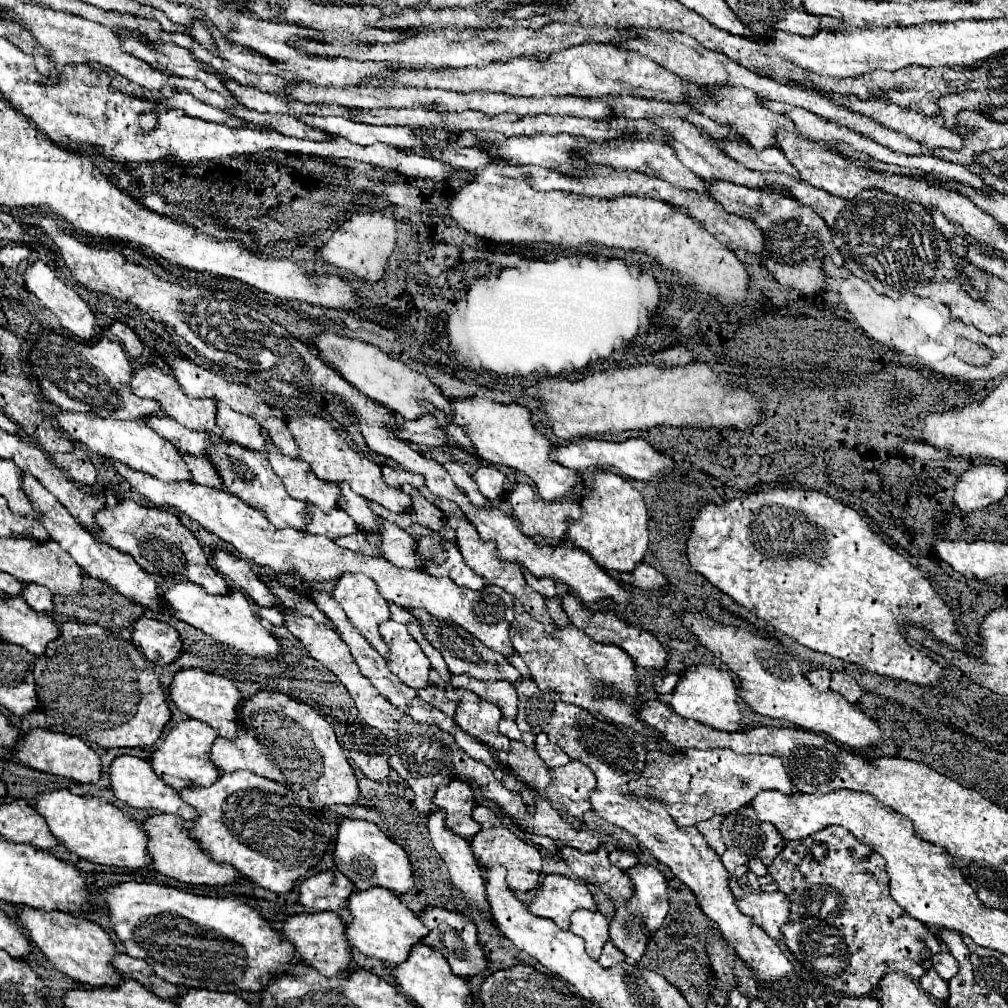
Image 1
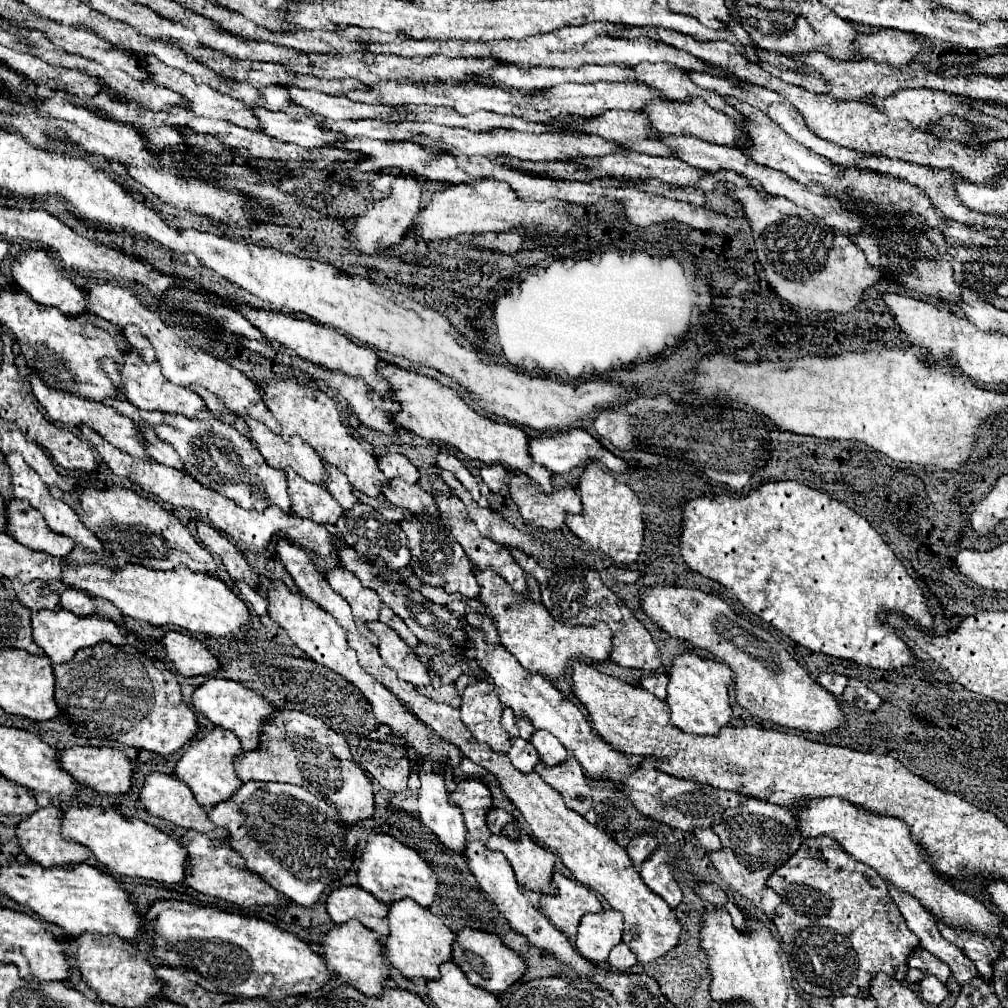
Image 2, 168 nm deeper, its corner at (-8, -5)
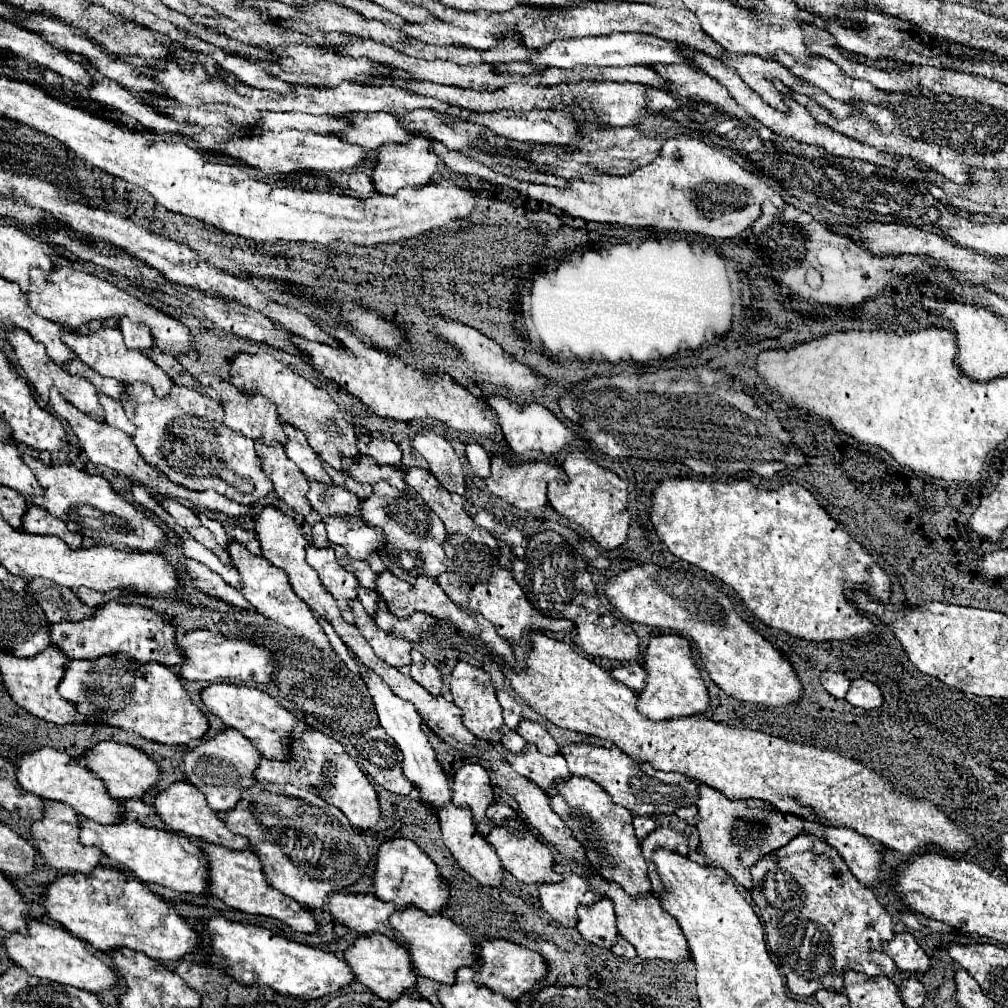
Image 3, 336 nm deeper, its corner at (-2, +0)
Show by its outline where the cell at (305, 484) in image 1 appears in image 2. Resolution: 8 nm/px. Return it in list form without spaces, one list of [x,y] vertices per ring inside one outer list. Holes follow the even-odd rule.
[[[244,419],[250,431],[250,441],[254,449],[266,459],[270,467],[286,469],[292,467],[298,475],[312,483],[324,485],[324,465],[322,459],[316,455],[316,451],[306,445],[296,435],[290,441],[282,441],[282,437],[274,435],[264,423],[254,419]]]

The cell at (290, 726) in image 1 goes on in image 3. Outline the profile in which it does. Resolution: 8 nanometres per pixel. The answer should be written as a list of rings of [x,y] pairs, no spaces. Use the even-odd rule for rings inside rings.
[[[306,726],[306,732],[294,734],[288,750],[292,752],[292,758],[290,758],[292,762],[290,760],[260,760],[254,772],[256,782],[294,784],[298,788],[310,790],[316,796],[324,798],[328,804],[338,806],[344,812],[344,816],[350,820],[350,824],[360,830],[372,828],[378,822],[380,808],[378,808],[376,790],[336,738],[332,738],[330,734],[324,734],[322,730],[314,726]]]

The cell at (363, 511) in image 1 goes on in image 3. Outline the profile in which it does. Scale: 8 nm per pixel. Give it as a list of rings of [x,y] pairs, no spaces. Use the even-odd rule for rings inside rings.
[[[286,424],[284,430],[288,434],[288,446],[284,446],[288,458],[292,462],[296,462],[300,466],[300,470],[304,470],[304,474],[308,474],[308,478],[312,478],[316,482],[322,482],[326,486],[332,486],[332,480],[330,480],[330,476],[324,470],[324,462],[310,448],[308,440],[304,438],[304,434],[300,434],[300,430],[296,430],[290,424]]]

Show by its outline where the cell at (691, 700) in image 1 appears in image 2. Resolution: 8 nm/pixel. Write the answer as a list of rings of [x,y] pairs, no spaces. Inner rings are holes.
[[[682,653],[672,659],[672,669],[668,673],[668,697],[666,705],[670,707],[670,723],[680,727],[684,733],[698,735],[716,735],[732,719],[732,709],[728,703],[728,685],[732,683],[732,671],[720,661],[704,659],[696,653]]]

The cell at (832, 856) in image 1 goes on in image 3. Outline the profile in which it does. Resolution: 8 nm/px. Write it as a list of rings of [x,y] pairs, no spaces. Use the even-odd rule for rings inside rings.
[[[800,834],[788,846],[768,854],[768,858],[762,858],[750,870],[750,874],[756,882],[756,890],[750,890],[752,900],[758,904],[768,936],[768,946],[778,958],[790,992],[798,996],[812,996],[826,988],[842,992],[844,974],[848,970],[864,972],[868,976],[894,976],[898,972],[894,960],[882,950],[882,942],[894,936],[892,914],[884,904],[880,904],[868,886],[856,880],[838,850],[826,840],[814,834]]]

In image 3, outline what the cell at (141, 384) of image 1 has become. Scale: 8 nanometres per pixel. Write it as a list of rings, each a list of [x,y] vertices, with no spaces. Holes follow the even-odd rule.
[[[106,328],[106,330],[96,330],[96,332],[88,332],[88,334],[80,334],[80,332],[64,332],[64,344],[70,346],[76,356],[88,364],[92,370],[96,370],[98,374],[106,376],[106,378],[116,378],[124,384],[134,384],[134,382],[144,382],[148,384],[154,394],[158,398],[164,398],[170,394],[170,390],[174,388],[174,382],[164,374],[162,368],[156,366],[156,362],[146,356],[144,352],[138,350],[128,350],[122,334],[118,328]]]

